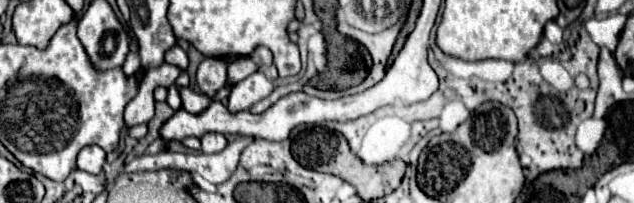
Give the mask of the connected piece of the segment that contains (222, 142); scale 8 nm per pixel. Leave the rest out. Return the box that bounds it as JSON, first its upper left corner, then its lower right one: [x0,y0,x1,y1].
[201,133,227,153]

